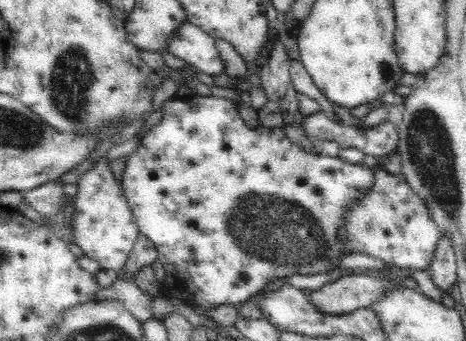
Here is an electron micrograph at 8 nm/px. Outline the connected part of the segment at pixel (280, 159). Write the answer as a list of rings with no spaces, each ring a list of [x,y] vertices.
[[[174,96],[164,101],[160,106],[162,120],[146,134],[138,148],[128,156],[122,176],[122,190],[130,207],[132,216],[136,221],[139,234],[144,235],[156,245],[158,258],[165,270],[164,296],[178,298],[184,302],[194,302],[202,308],[214,308],[220,304],[242,304],[254,294],[262,290],[275,278],[283,276],[292,277],[294,274],[318,274],[334,270],[338,258],[348,254],[342,238],[342,212],[350,202],[356,202],[366,194],[374,182],[374,169],[366,165],[351,164],[339,158],[326,155],[306,153],[300,146],[293,144],[286,138],[283,128],[270,130],[260,125],[258,128],[248,128],[240,113],[238,106],[228,98],[202,96]]]

